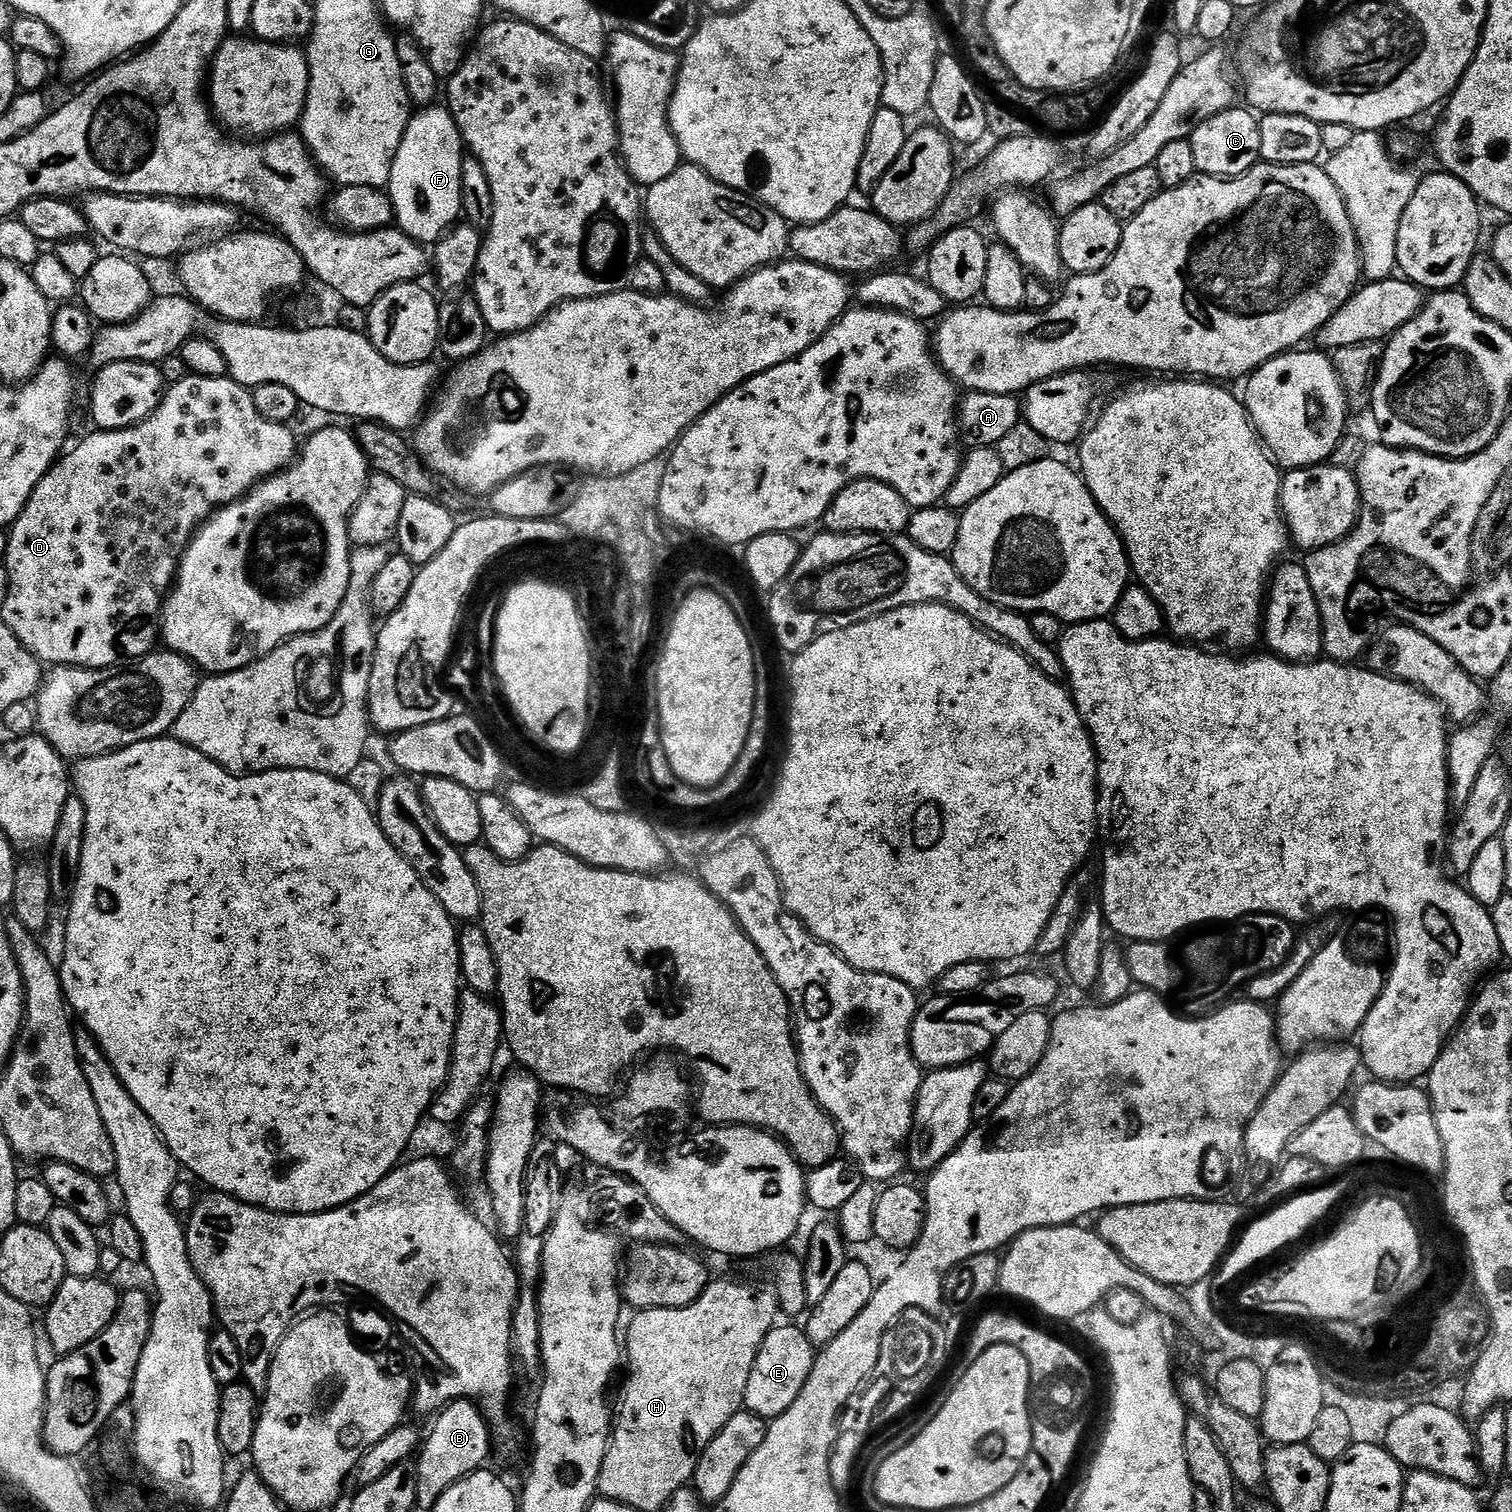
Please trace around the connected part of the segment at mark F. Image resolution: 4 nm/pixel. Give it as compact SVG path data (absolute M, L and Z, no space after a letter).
M426 106L417 112L420 113L409 119L402 146L398 146L398 154L394 154L386 191L394 206L395 227L421 246L435 246L456 227L464 210L462 162L466 149L447 107Z

